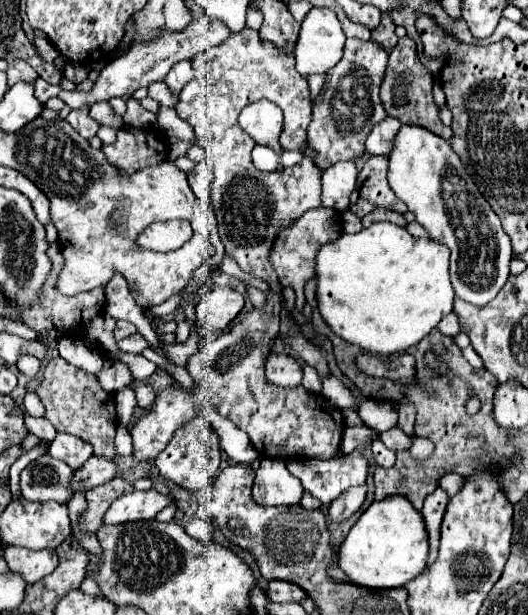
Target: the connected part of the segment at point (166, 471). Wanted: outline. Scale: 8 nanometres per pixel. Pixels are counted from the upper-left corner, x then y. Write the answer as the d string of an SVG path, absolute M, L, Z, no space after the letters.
M195 417L193 421L185 423L183 427L179 427L175 431L167 449L163 449L159 453L159 457L155 459L155 467L157 467L159 477L173 481L175 485L181 485L187 491L197 493L211 485L213 477L219 471L219 457L221 457L221 451L219 451L219 443L217 443L217 433L205 419Z

